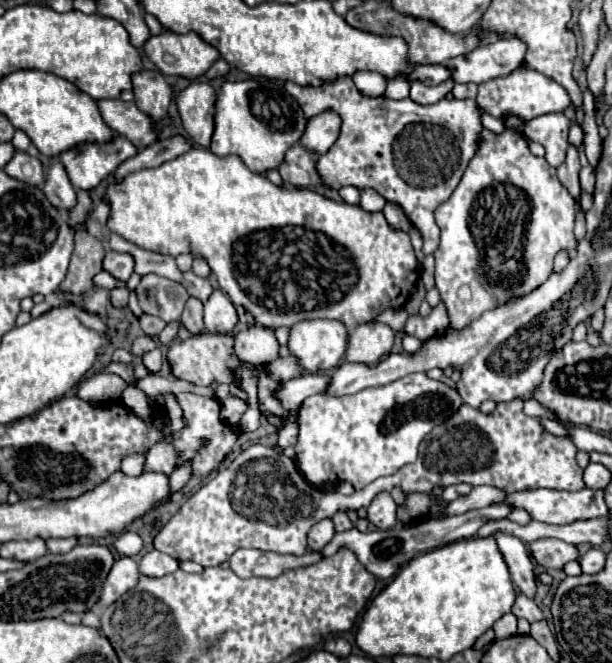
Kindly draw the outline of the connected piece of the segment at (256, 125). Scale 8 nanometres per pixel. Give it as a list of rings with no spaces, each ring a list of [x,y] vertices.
[[[248,78],[240,82],[226,80],[216,92],[214,100],[214,134],[210,150],[216,156],[236,154],[242,162],[262,174],[264,170],[278,168],[284,150],[294,146],[306,126],[304,112],[298,102],[284,90],[284,84],[278,80],[278,102],[276,102],[276,82],[264,78]]]

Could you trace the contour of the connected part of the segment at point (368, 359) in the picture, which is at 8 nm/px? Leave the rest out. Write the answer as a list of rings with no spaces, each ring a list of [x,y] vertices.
[[[380,322],[360,324],[348,336],[344,362],[362,362],[374,366],[384,356],[390,354],[392,344],[394,344],[394,330],[390,326]]]

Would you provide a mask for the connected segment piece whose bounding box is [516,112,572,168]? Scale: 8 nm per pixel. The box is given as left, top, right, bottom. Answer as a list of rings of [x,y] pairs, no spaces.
[[[560,112],[560,114],[544,114],[540,118],[532,118],[532,122],[516,124],[516,128],[522,132],[522,136],[540,142],[546,148],[546,160],[552,166],[560,166],[566,158],[568,150],[568,130],[572,122]]]

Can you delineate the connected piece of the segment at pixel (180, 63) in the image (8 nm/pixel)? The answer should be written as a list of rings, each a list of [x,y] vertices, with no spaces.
[[[162,30],[160,34],[150,36],[142,50],[162,74],[188,78],[202,76],[208,66],[212,66],[212,62],[220,58],[220,52],[204,42],[196,32],[176,34]]]

